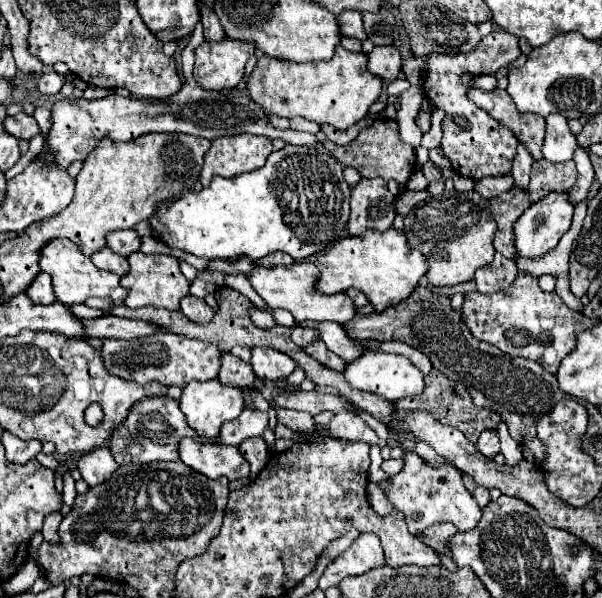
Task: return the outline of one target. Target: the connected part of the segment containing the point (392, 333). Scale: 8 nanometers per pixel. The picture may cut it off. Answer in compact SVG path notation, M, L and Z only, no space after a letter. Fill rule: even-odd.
M421 284L407 300L371 316L355 316L343 328L351 340L401 340L421 350L431 360L433 368L467 386L475 406L497 410L511 438L519 444L531 442L537 436L537 420L565 398L565 392L557 388L557 378L543 370L541 364L525 358L511 358L499 352L499 348L475 340L467 324L463 324L461 310L451 308L449 296L437 294Z

